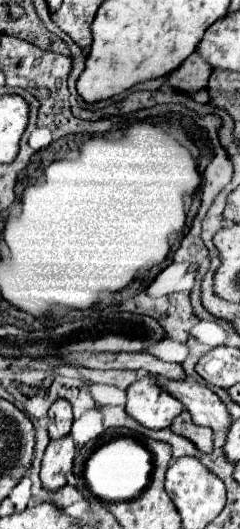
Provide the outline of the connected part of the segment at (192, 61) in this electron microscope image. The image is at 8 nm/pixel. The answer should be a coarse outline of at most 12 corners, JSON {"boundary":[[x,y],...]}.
{"boundary":[[194,52],[170,84],[194,94],[208,84],[212,66]]}

